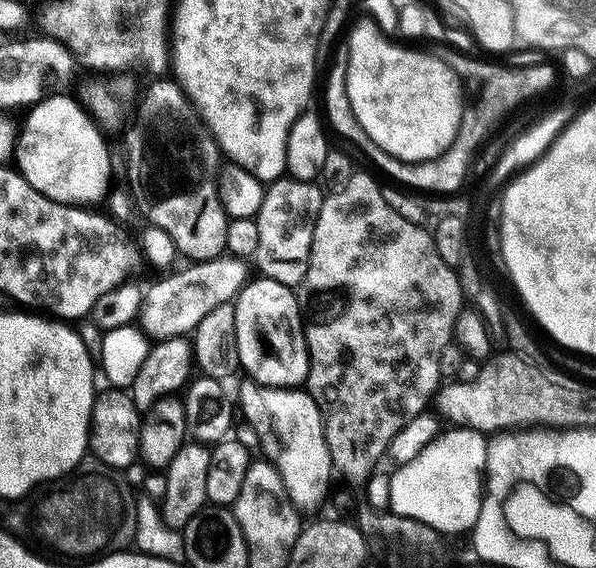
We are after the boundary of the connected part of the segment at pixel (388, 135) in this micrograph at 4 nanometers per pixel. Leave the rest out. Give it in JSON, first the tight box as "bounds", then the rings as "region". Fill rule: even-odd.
{"bounds":[346,21,464,163],"region":[[[362,21],[350,33],[346,90],[360,127],[388,155],[417,163],[439,157],[456,139],[464,90],[441,56],[393,45],[378,25]]]}

